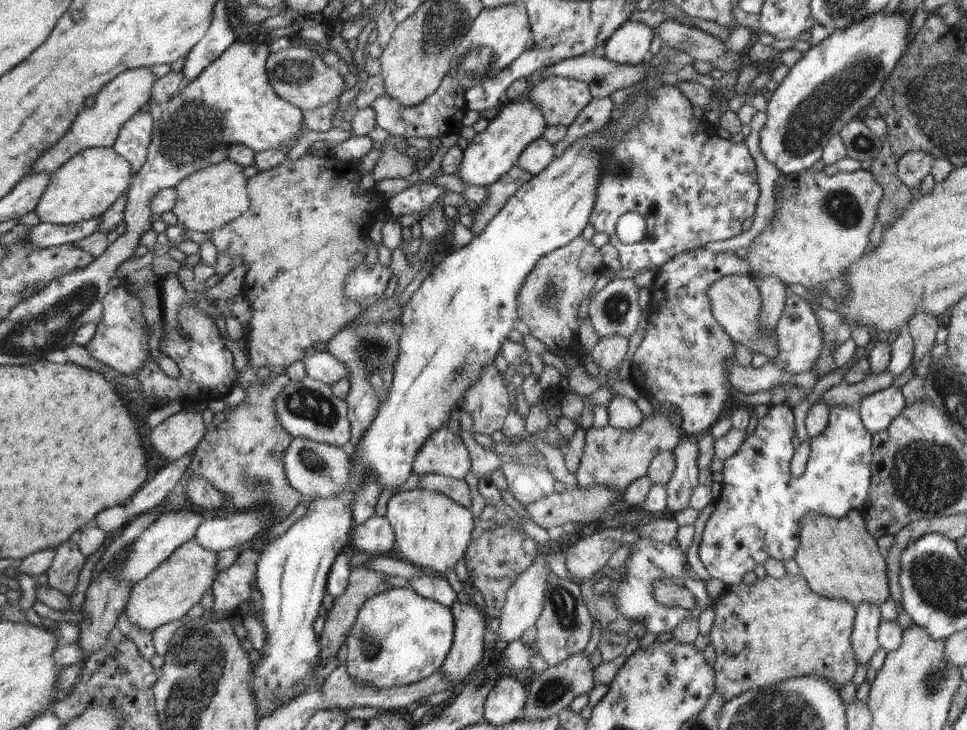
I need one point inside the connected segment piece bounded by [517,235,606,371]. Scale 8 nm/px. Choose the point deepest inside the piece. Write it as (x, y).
(548, 301)

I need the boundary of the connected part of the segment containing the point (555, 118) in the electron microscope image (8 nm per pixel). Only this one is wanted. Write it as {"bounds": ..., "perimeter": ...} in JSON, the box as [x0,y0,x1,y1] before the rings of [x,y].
{"bounds":[529,76,593,127],"perimeter":[[[550,76],[538,81],[530,88],[529,96],[539,106],[547,125],[563,124],[567,127],[572,124],[578,112],[593,99],[584,82],[564,76]]]}

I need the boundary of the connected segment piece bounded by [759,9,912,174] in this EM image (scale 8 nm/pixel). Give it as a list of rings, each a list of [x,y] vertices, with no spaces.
[[[882,10],[858,24],[851,24],[844,30],[830,32],[827,38],[812,45],[798,62],[790,64],[788,74],[767,101],[767,121],[759,132],[762,154],[780,173],[791,174],[810,168],[820,160],[826,143],[839,134],[847,122],[857,118],[872,105],[884,81],[892,74],[900,57],[909,47],[912,39],[910,18],[911,16],[904,16],[900,12]]]

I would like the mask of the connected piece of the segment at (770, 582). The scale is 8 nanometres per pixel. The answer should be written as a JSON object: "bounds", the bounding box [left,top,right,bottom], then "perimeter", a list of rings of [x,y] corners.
{"bounds":[709,574,858,700],"perimeter":[[[799,574],[784,578],[764,576],[753,584],[726,585],[725,591],[714,600],[715,619],[711,626],[709,645],[716,652],[715,690],[730,700],[754,687],[764,687],[781,680],[816,675],[827,678],[840,690],[852,681],[858,668],[852,648],[851,634],[855,621],[855,608],[844,599],[824,598],[816,594]]]}

